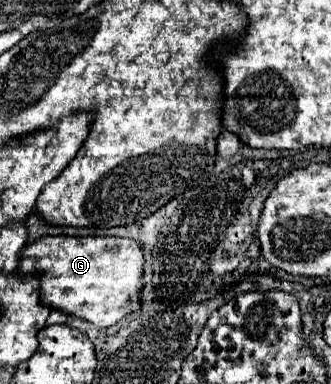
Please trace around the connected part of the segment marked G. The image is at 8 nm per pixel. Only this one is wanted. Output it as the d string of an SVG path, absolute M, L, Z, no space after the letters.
M42 237L36 243L30 243L20 253L20 271L32 273L42 271L42 303L52 309L60 309L68 315L76 315L92 321L96 327L116 325L124 315L138 311L142 307L142 277L144 277L144 255L142 245L128 237Z

